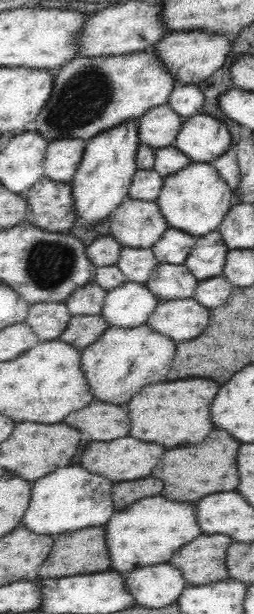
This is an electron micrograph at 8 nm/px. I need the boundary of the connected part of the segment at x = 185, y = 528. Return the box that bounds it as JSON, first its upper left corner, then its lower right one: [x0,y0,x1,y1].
[106,496,202,574]

